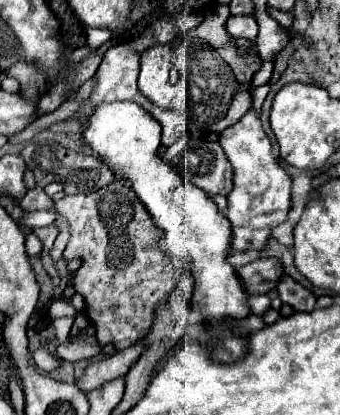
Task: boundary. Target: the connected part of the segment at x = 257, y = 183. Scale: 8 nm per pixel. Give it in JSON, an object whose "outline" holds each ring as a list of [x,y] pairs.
{"outline":[[[250,110],[234,126],[220,134],[220,144],[234,168],[234,190],[228,194],[228,220],[232,222],[232,250],[262,250],[272,228],[286,222],[292,200],[292,178],[272,154],[272,144],[260,126],[260,118]]]}

